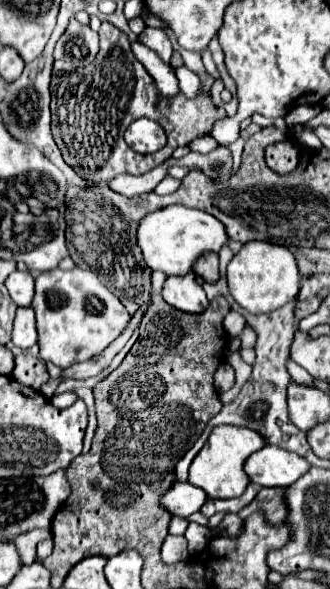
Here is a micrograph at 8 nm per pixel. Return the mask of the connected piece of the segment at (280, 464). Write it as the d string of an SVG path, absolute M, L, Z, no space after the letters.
M265 446L259 452L251 454L245 462L245 472L251 482L269 488L285 488L299 480L311 464L289 450L279 446Z

